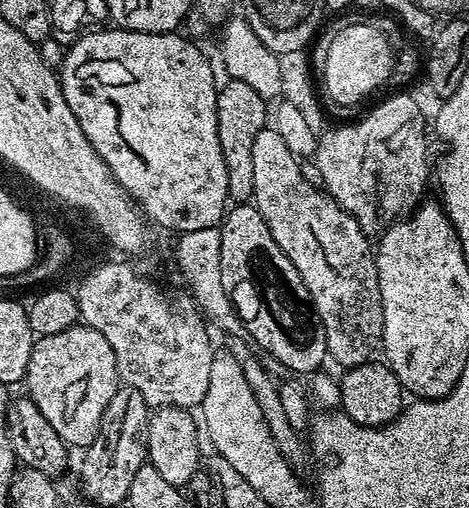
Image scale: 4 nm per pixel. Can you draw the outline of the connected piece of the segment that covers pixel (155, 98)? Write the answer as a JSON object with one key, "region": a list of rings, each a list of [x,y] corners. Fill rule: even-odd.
{"region":[[[124,29],[112,30],[86,30],[80,37],[74,38],[70,42],[74,43],[68,44],[67,50],[64,52],[64,59],[59,68],[59,78],[63,97],[67,97],[67,105],[71,105],[71,113],[75,113],[75,117],[79,121],[79,129],[83,129],[87,141],[91,141],[95,153],[99,153],[99,157],[103,157],[103,161],[107,165],[107,169],[111,169],[115,181],[133,198],[134,203],[150,220],[153,218],[159,226],[166,227],[169,231],[175,231],[174,233],[218,226],[227,210],[230,197],[227,189],[227,165],[223,161],[223,149],[219,145],[219,129],[217,128],[219,79],[213,76],[212,65],[205,60],[204,53],[191,40],[184,39],[181,33],[160,35],[159,33],[143,33]]]}

